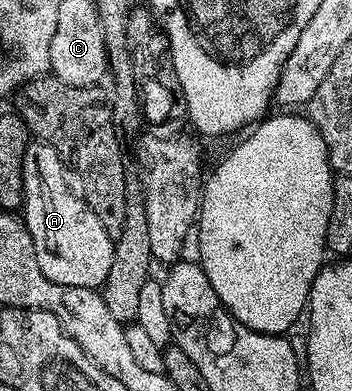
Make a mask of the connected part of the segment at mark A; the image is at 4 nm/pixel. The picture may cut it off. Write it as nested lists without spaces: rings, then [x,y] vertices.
[[[31,139],[24,150],[24,184],[22,186],[21,215],[32,234],[36,262],[44,270],[44,278],[60,282],[60,286],[101,289],[112,266],[114,240],[106,227],[92,214],[85,199],[70,189],[66,181],[67,165],[52,146],[42,140]]]

